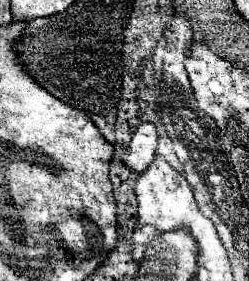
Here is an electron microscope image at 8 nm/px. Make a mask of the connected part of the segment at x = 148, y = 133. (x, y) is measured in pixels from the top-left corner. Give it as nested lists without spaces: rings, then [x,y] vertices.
[[[152,122],[140,124],[134,138],[132,138],[132,146],[128,146],[122,162],[142,174],[146,170],[146,166],[150,166],[150,162],[154,160],[158,140],[160,140],[160,136],[158,136],[158,130]]]

